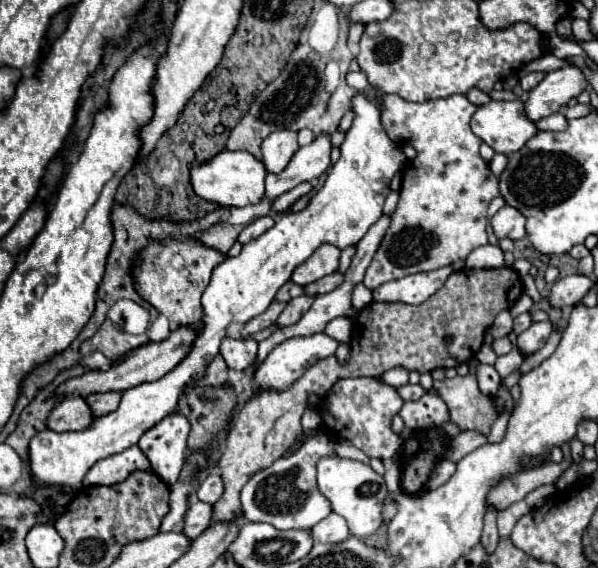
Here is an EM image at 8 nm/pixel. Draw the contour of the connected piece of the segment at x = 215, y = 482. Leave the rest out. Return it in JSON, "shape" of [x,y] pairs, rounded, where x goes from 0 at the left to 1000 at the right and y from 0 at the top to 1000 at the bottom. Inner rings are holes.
{"shape":[[[355,831],[355,835],[348,835],[348,842],[331,856],[328,873],[331,873],[331,880],[338,880],[338,884],[358,887],[358,884],[371,873],[371,863],[375,863],[375,852],[371,852],[368,835],[365,835],[365,831]]]}

